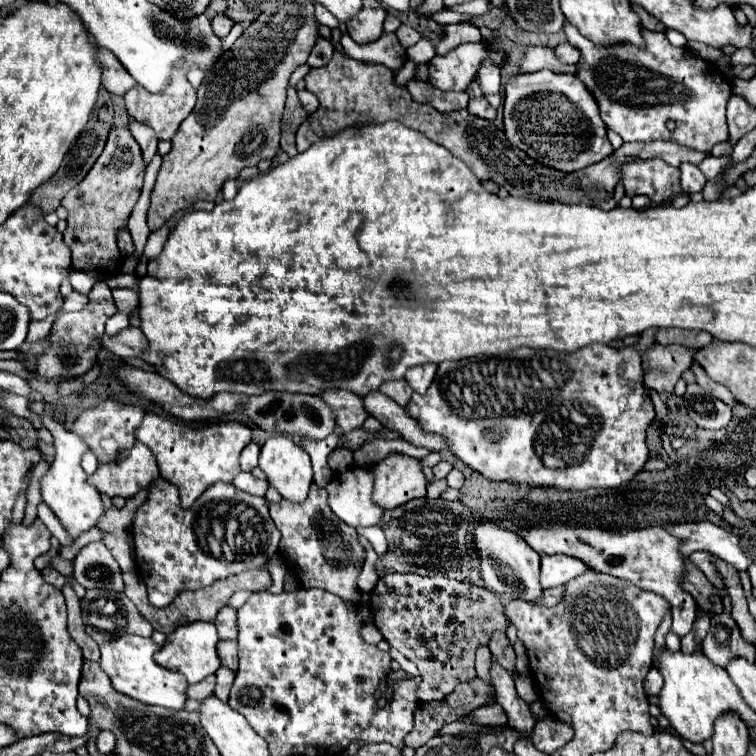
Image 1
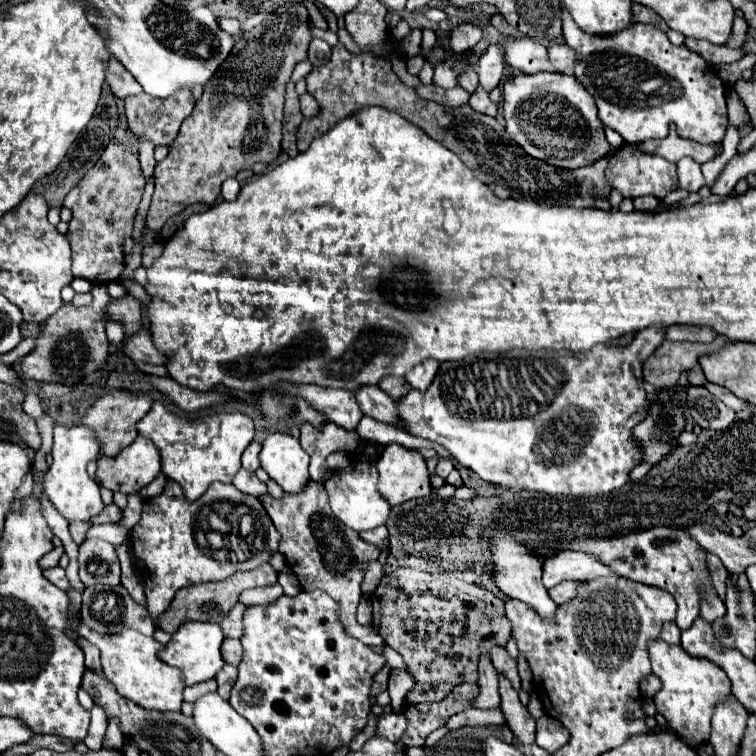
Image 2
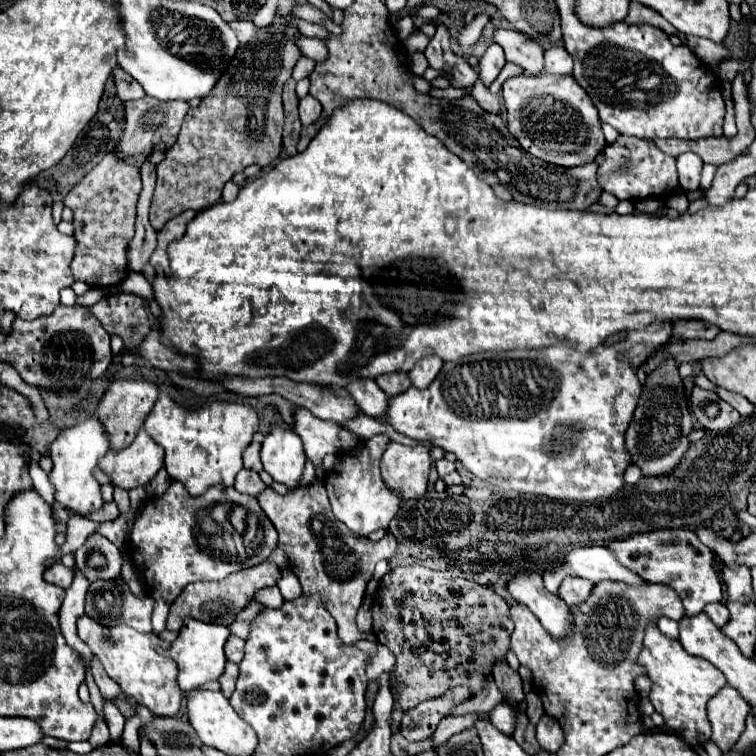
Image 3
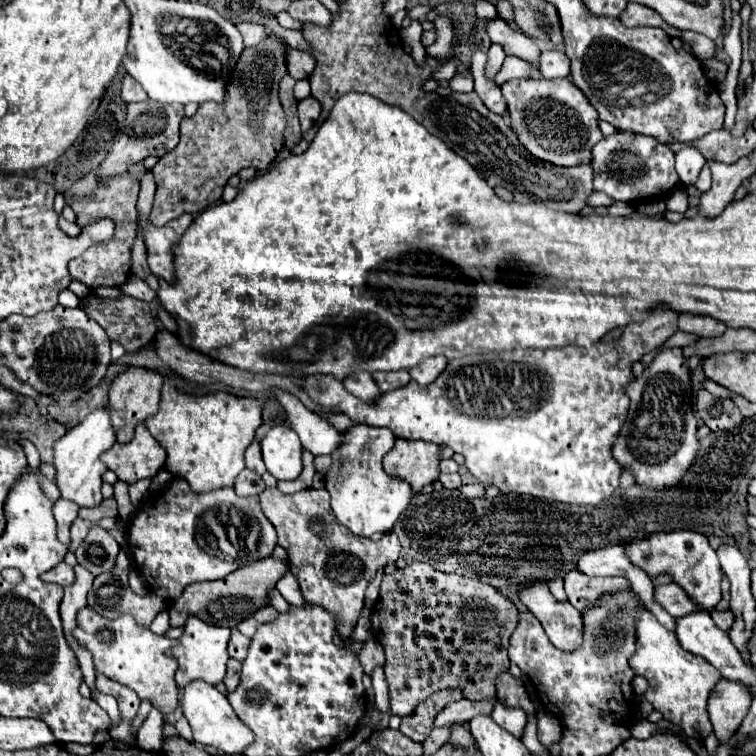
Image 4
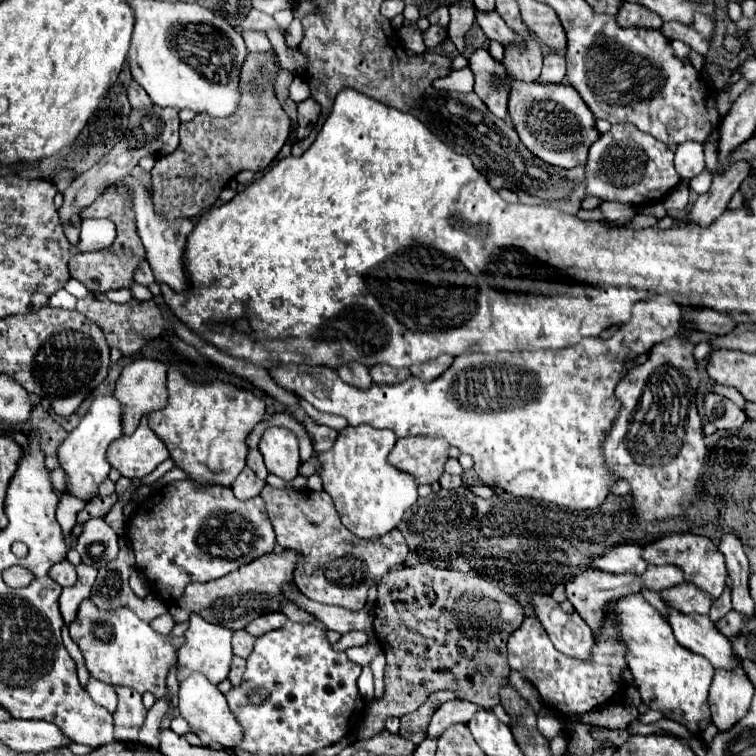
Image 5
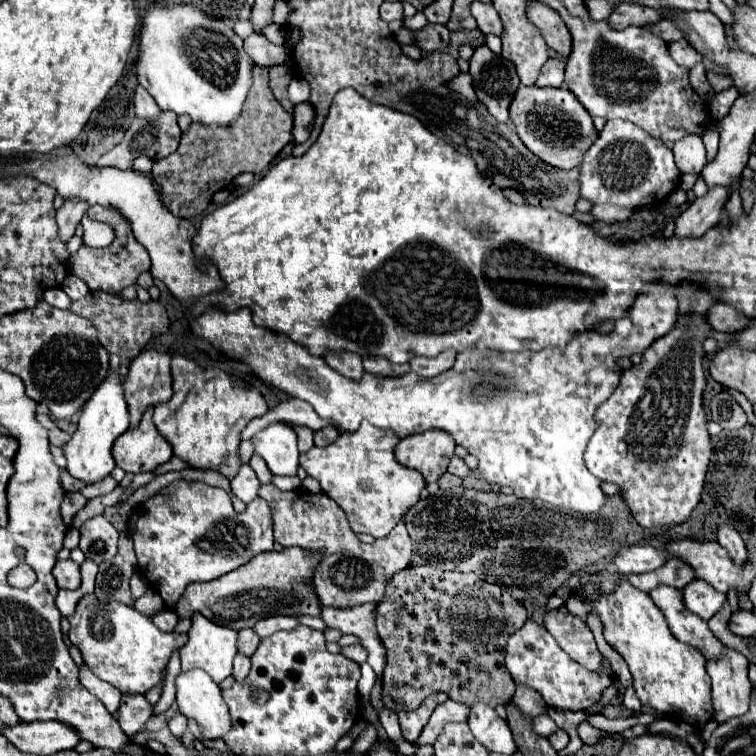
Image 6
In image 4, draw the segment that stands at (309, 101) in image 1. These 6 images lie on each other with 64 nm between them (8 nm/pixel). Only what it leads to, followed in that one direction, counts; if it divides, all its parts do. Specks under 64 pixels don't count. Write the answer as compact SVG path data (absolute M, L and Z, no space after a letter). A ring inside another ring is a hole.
M304 98L298 102L298 116L300 116L300 124L302 124L302 132L308 132L312 128L312 124L318 120L320 116L320 102L316 98Z

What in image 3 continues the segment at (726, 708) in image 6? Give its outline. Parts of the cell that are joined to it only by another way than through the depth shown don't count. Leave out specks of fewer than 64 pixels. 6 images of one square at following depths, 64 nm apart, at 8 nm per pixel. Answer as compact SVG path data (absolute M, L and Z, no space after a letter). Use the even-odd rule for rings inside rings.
M730 686L722 688L708 702L708 718L712 722L712 742L720 752L730 752L740 734L744 732L744 720L750 712L750 706L738 692Z

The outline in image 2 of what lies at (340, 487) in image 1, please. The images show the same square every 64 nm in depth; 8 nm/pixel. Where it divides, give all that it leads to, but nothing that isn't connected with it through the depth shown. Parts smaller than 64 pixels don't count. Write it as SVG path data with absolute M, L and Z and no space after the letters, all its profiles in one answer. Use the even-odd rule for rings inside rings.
M354 458L354 462L346 470L332 472L332 478L324 482L324 488L330 496L330 508L348 528L360 532L360 530L372 530L376 526L382 526L388 520L390 504L380 496L378 488L378 472L374 462Z

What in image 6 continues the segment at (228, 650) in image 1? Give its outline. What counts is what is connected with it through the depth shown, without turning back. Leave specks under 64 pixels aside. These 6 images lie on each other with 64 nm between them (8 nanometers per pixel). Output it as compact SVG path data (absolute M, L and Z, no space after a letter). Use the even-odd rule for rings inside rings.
M252 628L238 632L238 652L240 654L252 656L254 650L258 648L258 644L260 644L260 638L256 636L256 632L252 632Z

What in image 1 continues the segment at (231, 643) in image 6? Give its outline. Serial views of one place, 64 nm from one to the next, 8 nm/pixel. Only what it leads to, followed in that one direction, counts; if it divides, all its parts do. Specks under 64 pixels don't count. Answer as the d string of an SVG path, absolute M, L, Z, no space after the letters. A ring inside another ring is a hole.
M192 622L178 626L174 632L166 636L164 646L154 654L154 660L158 666L180 672L186 676L188 684L196 684L204 680L206 676L214 674L220 668L220 660L216 656L216 642L218 642L218 632L216 626L210 622Z

